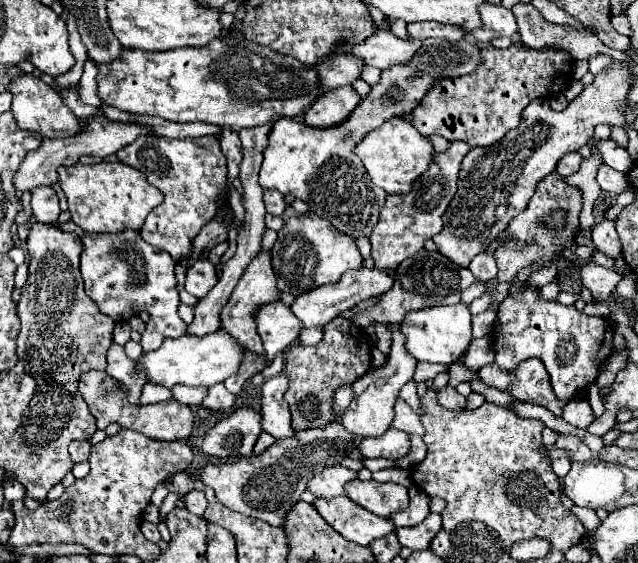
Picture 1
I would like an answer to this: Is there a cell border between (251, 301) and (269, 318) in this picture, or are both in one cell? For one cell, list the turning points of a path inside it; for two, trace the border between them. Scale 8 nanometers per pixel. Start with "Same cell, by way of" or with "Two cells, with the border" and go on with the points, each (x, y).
Two cells, with the border (265, 355), (262, 340), (257, 332), (257, 315), (262, 307), (281, 301)

